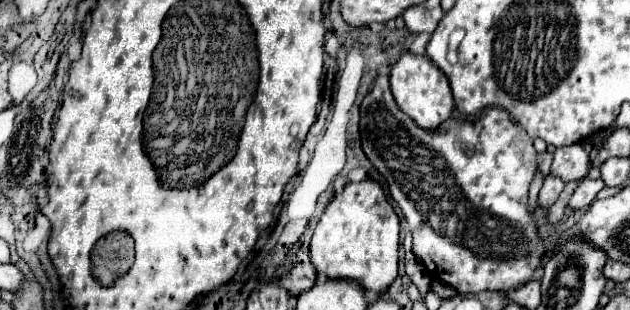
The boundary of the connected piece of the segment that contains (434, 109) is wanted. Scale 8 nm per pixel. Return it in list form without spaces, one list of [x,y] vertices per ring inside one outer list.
[[[404,51],[398,61],[392,65],[390,71],[390,85],[392,85],[392,95],[398,103],[398,107],[414,119],[420,127],[434,129],[442,121],[450,119],[454,101],[452,101],[452,91],[448,85],[446,75],[432,63],[428,55],[414,55],[410,51]]]

